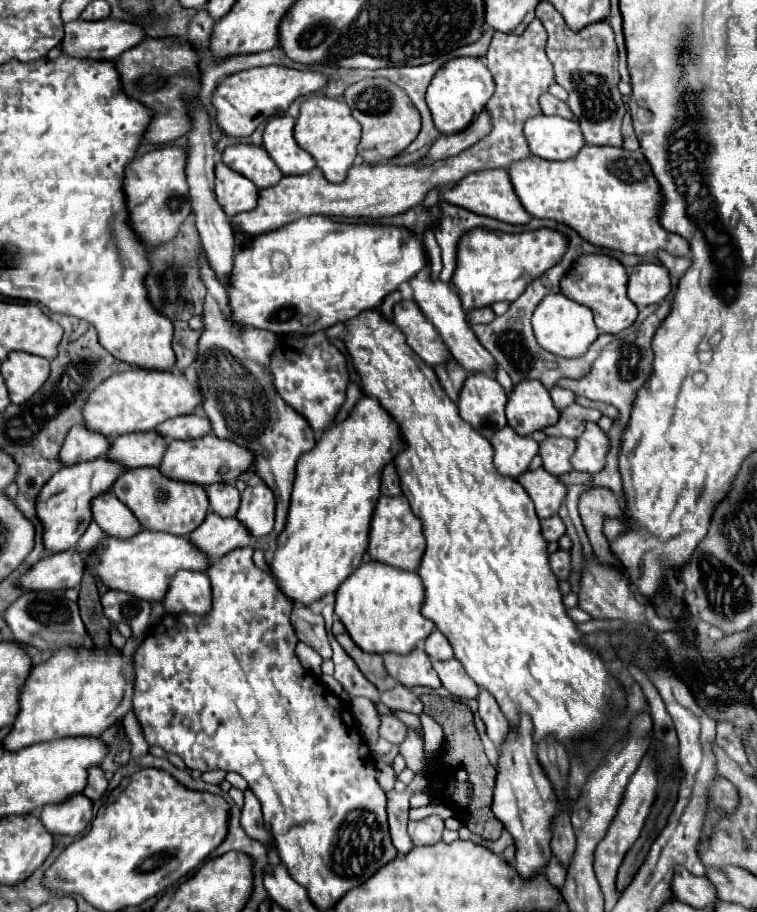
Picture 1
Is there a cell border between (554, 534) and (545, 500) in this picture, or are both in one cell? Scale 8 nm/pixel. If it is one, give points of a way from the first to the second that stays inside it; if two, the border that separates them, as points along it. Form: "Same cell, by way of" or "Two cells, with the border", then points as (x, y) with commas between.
Two cells, with the border (540, 520), (558, 514)

